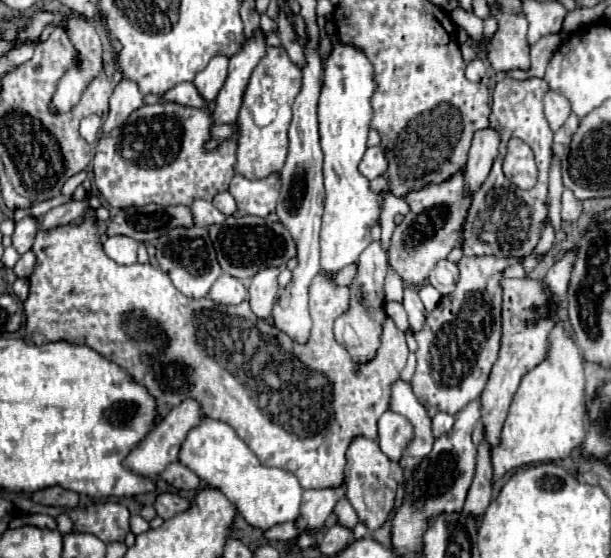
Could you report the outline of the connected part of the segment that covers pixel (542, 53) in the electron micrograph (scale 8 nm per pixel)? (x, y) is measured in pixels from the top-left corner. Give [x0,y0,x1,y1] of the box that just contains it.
[507,33,563,80]

